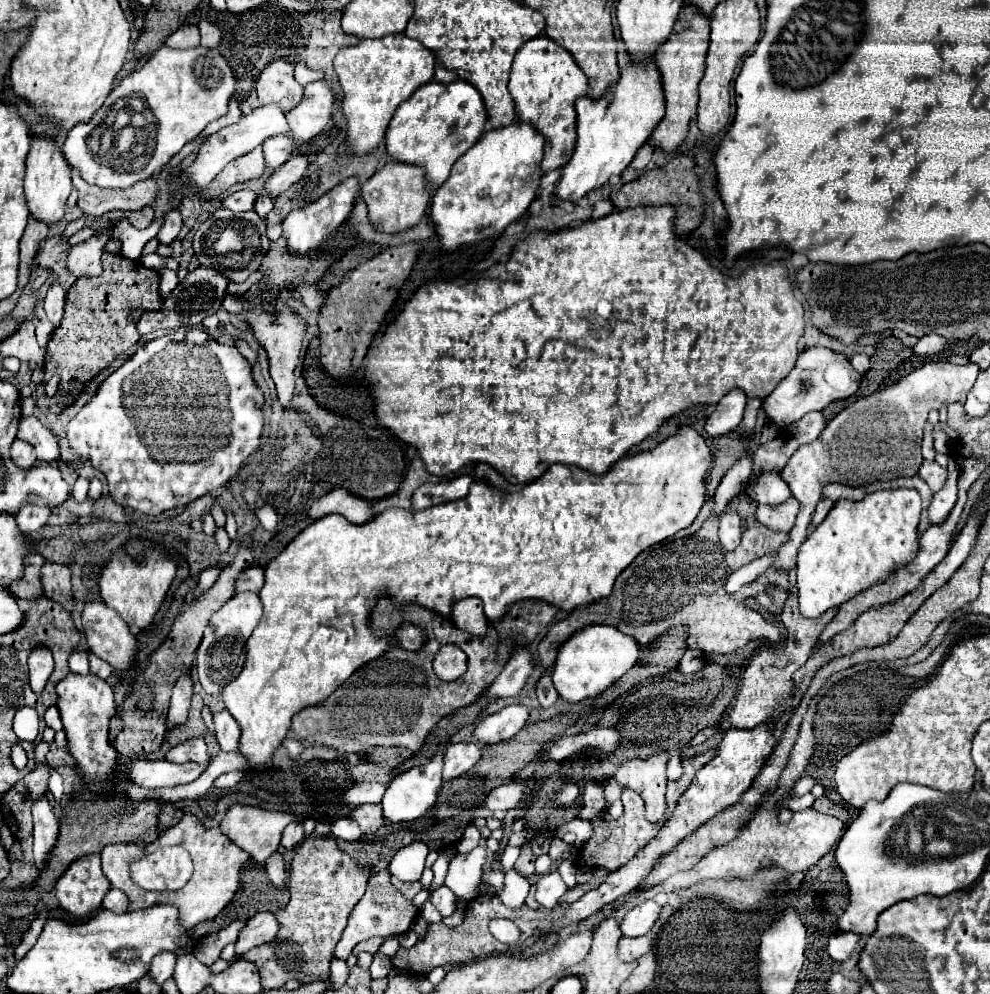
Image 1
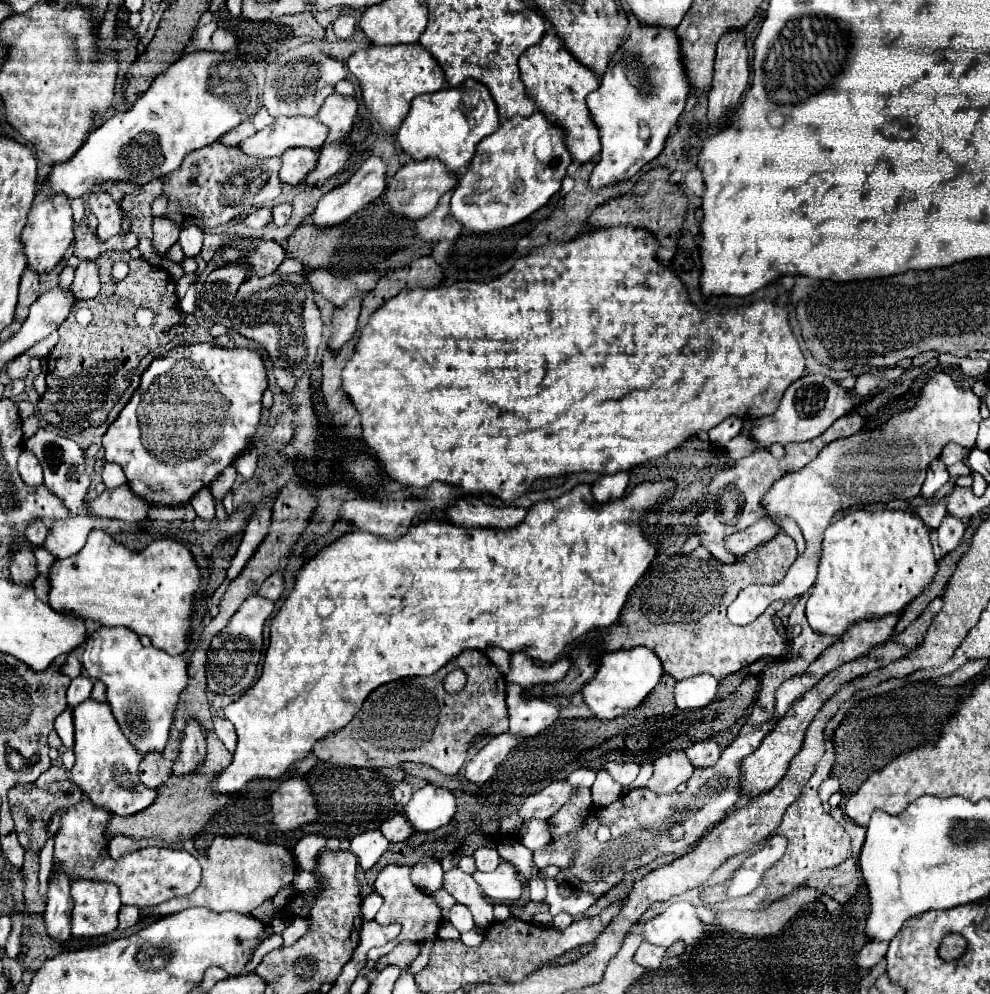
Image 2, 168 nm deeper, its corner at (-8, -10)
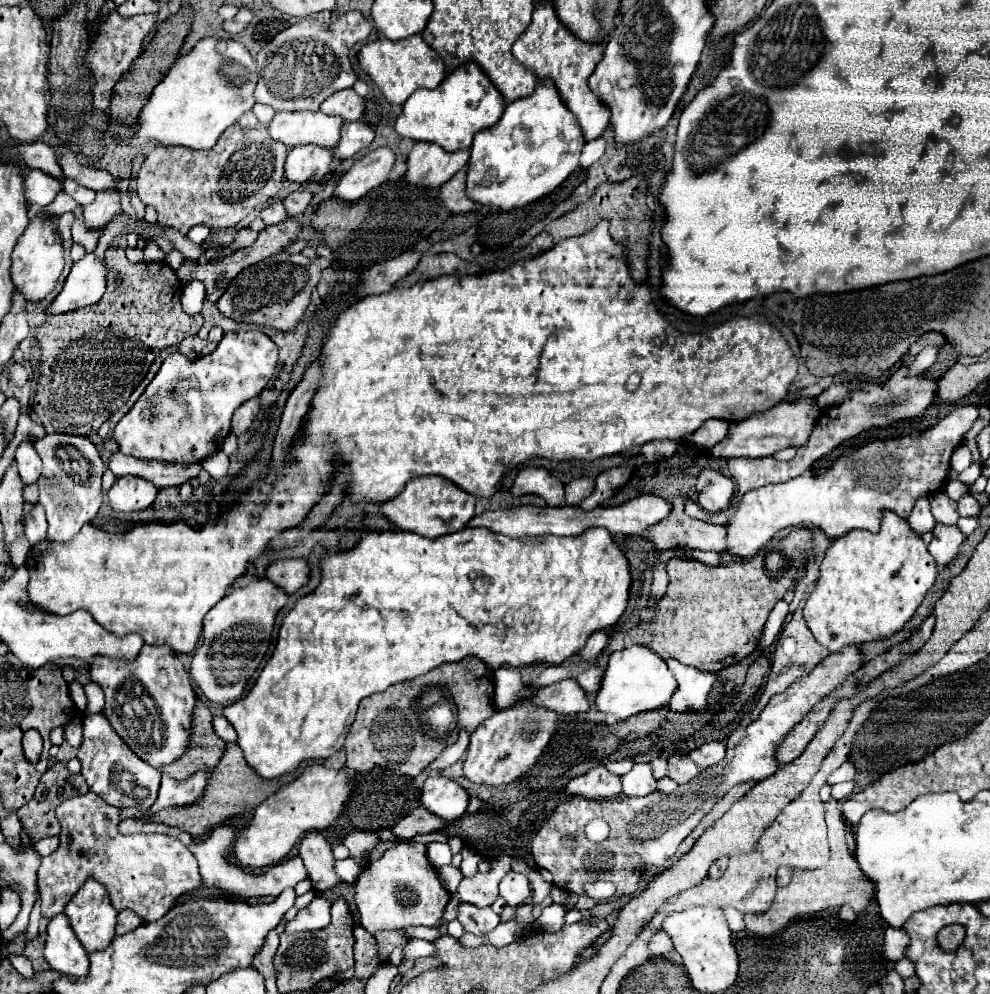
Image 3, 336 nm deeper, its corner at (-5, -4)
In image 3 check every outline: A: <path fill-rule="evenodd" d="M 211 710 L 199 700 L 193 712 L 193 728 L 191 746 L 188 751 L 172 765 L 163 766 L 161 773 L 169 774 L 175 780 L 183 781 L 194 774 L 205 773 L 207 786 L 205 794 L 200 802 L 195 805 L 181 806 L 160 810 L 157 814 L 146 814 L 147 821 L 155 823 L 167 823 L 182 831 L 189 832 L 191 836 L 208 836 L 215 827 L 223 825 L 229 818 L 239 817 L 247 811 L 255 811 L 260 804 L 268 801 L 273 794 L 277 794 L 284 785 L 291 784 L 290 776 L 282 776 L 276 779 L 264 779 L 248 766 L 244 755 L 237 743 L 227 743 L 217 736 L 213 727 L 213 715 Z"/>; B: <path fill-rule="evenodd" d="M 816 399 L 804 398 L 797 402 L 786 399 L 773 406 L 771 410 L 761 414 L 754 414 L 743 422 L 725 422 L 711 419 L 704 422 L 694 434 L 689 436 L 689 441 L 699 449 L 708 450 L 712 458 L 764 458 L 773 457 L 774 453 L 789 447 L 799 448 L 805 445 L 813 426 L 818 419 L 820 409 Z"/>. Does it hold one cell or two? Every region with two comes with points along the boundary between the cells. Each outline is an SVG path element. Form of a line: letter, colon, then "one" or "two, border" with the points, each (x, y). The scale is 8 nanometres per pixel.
A: two, border (227, 743), (222, 757), (208, 776)
B: two, border (729, 423), (725, 435), (708, 450)

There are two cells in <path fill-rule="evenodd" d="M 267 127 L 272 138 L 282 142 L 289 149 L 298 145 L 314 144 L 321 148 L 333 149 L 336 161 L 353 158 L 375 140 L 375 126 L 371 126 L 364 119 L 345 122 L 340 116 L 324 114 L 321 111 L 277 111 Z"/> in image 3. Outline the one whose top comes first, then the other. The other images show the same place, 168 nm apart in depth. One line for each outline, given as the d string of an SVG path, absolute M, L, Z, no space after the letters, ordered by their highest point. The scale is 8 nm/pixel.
M277 111L267 127L272 138L289 149L305 144L333 149L340 141L343 124L345 121L340 116L321 111Z
M364 119L345 122L341 128L338 145L333 148L336 161L353 158L362 153L375 140L375 126L371 126Z

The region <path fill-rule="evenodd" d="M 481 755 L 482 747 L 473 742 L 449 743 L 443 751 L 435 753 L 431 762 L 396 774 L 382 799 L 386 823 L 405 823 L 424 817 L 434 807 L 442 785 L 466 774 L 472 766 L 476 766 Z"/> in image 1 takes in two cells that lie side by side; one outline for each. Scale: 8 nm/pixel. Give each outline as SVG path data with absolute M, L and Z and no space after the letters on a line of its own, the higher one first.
M473 742L449 743L443 753L442 775L446 783L462 777L472 766L476 766L482 755L482 747Z
M435 753L431 762L413 767L403 773L396 774L395 779L388 784L382 799L383 814L386 823L405 823L424 817L436 803L443 781L444 753Z

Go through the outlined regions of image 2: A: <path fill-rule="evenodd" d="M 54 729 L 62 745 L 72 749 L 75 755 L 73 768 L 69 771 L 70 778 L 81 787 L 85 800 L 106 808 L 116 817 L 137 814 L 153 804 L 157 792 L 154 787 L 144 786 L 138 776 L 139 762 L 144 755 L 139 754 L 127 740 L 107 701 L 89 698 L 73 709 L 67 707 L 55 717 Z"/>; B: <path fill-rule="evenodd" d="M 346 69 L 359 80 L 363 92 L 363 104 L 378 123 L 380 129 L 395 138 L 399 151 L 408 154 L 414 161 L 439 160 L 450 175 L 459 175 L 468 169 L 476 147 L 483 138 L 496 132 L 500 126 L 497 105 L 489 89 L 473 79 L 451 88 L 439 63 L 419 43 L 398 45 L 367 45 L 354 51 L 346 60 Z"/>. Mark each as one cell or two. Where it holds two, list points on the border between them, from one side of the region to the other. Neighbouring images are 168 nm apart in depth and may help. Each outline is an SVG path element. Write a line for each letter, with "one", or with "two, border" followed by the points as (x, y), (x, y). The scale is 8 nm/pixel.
A: two, border (72, 709), (73, 729), (72, 749)
B: two, border (447, 86), (436, 91), (420, 93), (410, 103), (408, 112), (400, 123), (394, 137)

